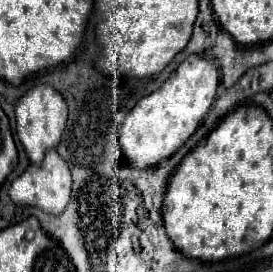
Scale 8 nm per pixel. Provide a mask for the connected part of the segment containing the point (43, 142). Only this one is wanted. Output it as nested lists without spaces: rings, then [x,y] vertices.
[[[38,84],[18,100],[18,104],[16,104],[16,134],[18,134],[18,140],[22,142],[26,156],[32,164],[40,166],[46,150],[58,146],[62,132],[66,128],[66,118],[68,118],[66,102],[52,86]]]

